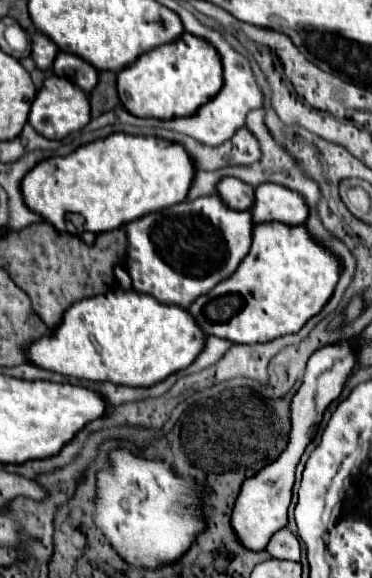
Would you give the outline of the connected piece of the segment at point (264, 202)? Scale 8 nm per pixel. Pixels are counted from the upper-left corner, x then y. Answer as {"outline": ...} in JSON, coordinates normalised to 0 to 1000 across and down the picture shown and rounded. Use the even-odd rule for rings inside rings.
{"outline":[[[710,315],[688,325],[688,349],[677,356],[677,370],[688,388],[726,381],[817,388],[828,381],[828,353],[806,332],[737,315]]]}

